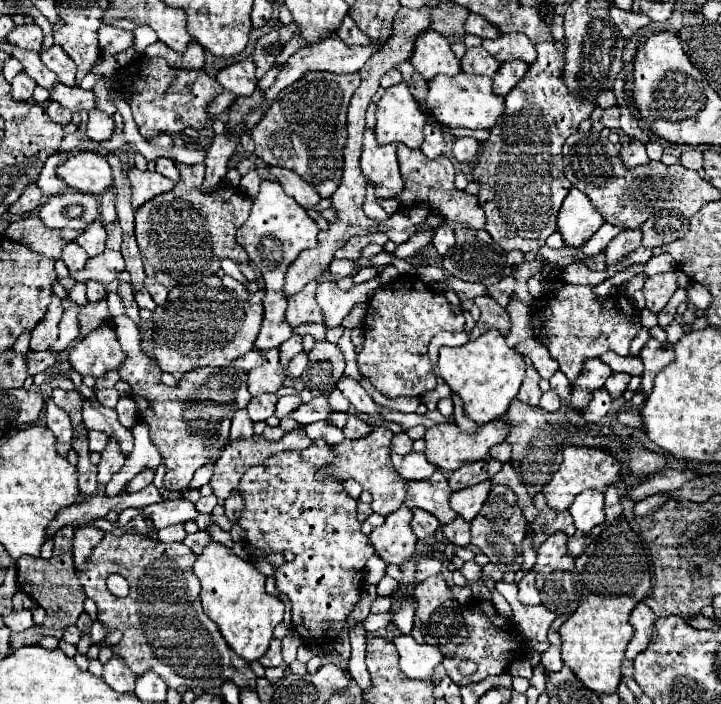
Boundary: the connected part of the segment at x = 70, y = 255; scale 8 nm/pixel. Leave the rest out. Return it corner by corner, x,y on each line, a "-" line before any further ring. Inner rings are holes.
70,241
70,243
64,245
64,249
62,249
62,261
70,269
70,273
82,269
84,263
86,263
86,259
88,259
88,253
76,241

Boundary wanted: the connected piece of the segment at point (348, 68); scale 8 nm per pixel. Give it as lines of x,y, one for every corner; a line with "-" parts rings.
328,37
328,39
324,39
324,41
320,41
320,43
316,43
316,45
306,45
306,47
302,47
302,49
298,49
286,63
284,63
284,67
282,67
282,71
280,71
280,75
278,75
278,79
276,79
276,83
266,91
266,99
268,99
268,103
264,105
264,107
260,107
260,109
256,109
256,111
252,111
248,117
246,117
246,127
248,129
252,129
260,119
262,119
262,115
264,115
264,111
270,107
270,103
276,99
276,95
284,89
284,87
288,87
288,85
292,85
294,81
298,81
300,77
304,77
308,71
330,71
330,73
356,73
376,51
382,51
384,49
384,43
372,43
372,47
348,47
342,39
338,39
338,37

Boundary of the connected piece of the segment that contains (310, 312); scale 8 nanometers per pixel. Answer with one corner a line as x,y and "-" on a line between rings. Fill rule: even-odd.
308,283
304,287
304,291
292,295
288,299
288,309
286,309
286,321
288,325
294,329
302,323
322,323
322,311
314,301
314,293
316,293
318,283

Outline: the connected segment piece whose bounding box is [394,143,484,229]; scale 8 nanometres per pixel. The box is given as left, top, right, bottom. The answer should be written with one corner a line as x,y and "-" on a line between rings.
398,143
398,163
404,179
404,191
400,191
400,195
396,195
394,199
398,199
402,211
408,211
418,205
428,205
430,211
436,215
442,215
446,223
460,221
460,223
466,223
468,227
484,229
484,211
476,195
470,195
454,187
454,163
446,155
428,159
420,149
410,149

